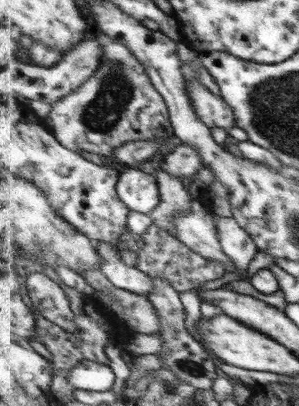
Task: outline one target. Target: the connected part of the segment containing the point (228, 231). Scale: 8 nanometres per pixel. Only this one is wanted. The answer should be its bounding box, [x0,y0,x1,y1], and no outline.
[210,211,259,271]

